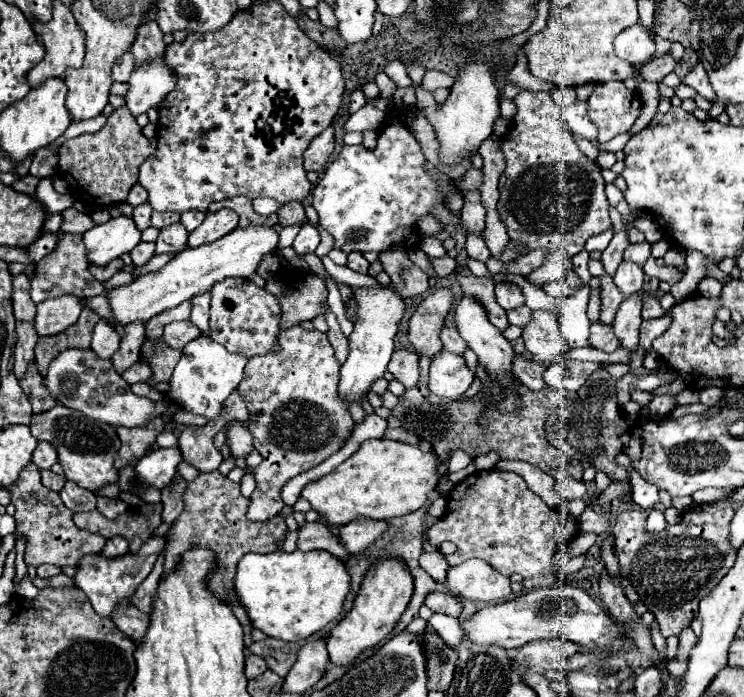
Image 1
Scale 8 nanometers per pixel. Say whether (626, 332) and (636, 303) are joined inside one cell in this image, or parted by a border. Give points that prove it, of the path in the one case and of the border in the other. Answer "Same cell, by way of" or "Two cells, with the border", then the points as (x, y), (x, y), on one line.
Same cell, by way of (620, 332)

